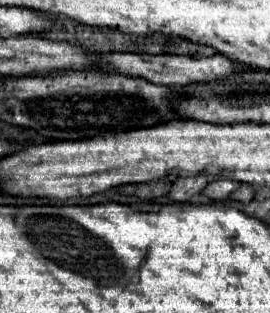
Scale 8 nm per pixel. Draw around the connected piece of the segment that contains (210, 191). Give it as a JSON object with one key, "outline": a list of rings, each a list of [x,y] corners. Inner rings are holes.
{"outline":[[[217,178],[217,180],[211,180],[201,194],[207,196],[207,198],[211,198],[211,200],[221,202],[221,200],[227,200],[229,194],[235,188],[239,188],[239,182],[231,182],[231,180],[225,180],[225,178]]]}

